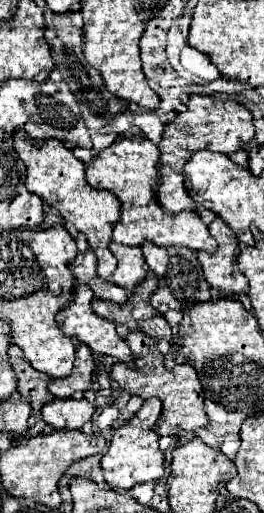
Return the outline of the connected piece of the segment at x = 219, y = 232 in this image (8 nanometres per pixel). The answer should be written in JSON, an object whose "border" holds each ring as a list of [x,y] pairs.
{"border":[[[221,217],[209,223],[209,231],[217,239],[219,249],[215,253],[205,253],[205,251],[197,253],[197,259],[203,267],[207,283],[227,295],[245,291],[247,279],[237,267],[237,255],[239,255],[237,237],[233,235],[231,227],[223,223]]]}

